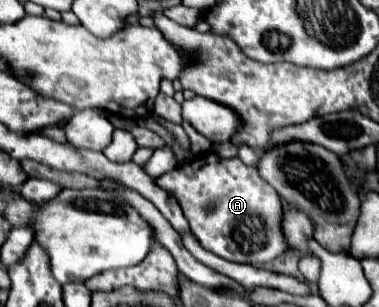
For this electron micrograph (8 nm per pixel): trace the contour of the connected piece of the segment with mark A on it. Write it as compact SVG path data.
M204 154L190 164L176 166L174 170L154 178L154 184L174 194L202 248L224 260L266 264L288 250L280 228L282 204L276 190L258 174L256 168L242 164L240 158L224 160L220 156Z

